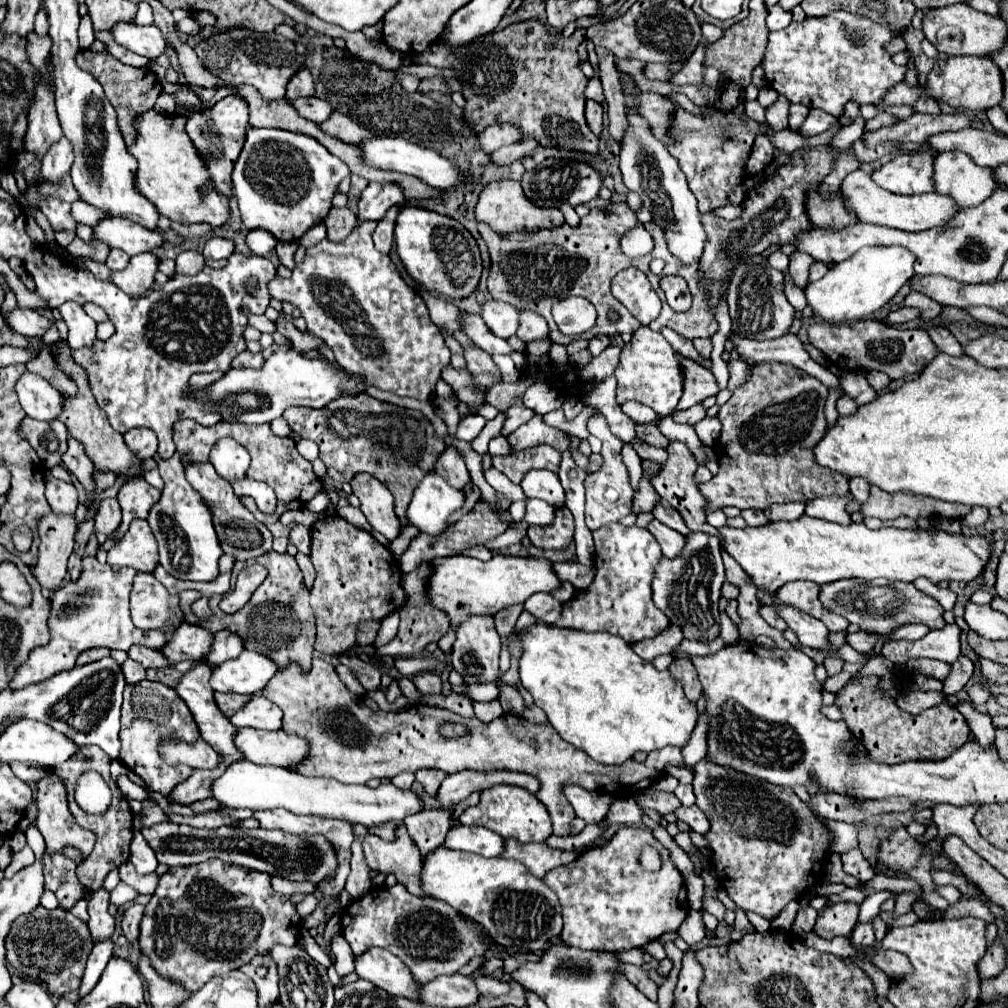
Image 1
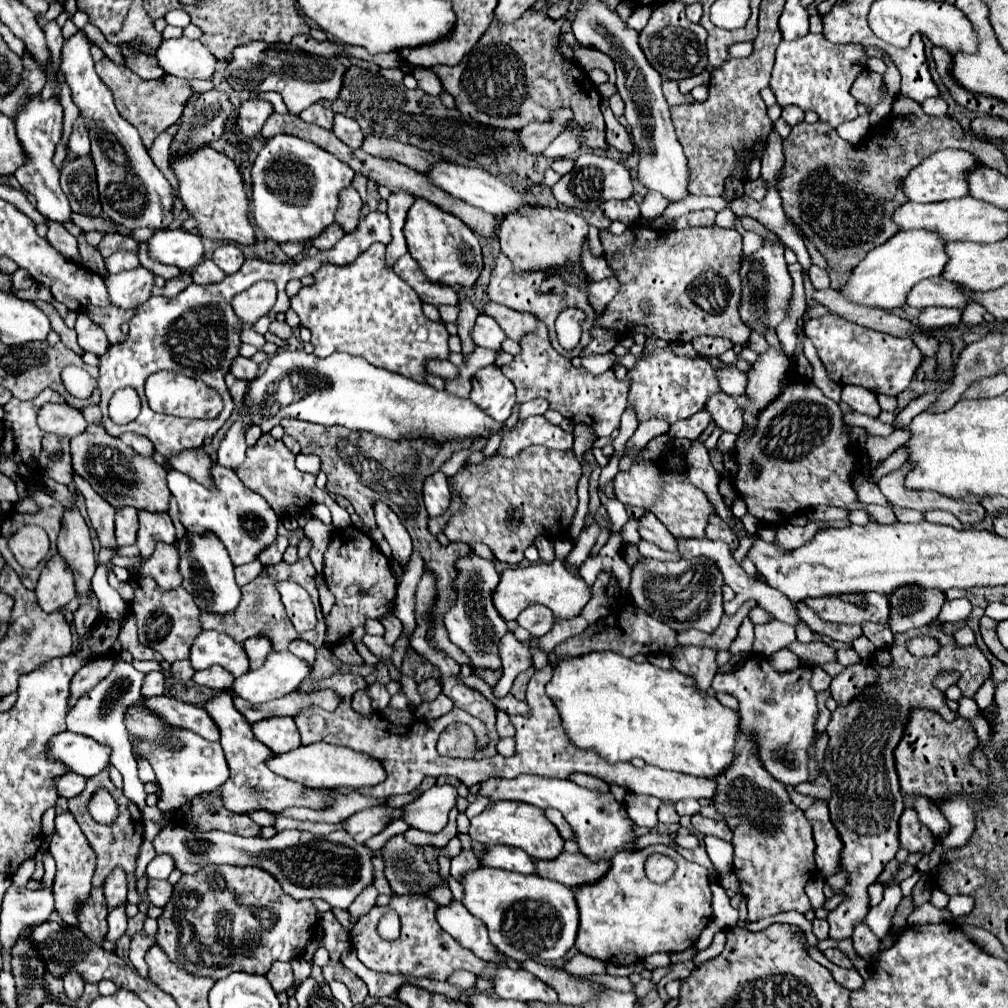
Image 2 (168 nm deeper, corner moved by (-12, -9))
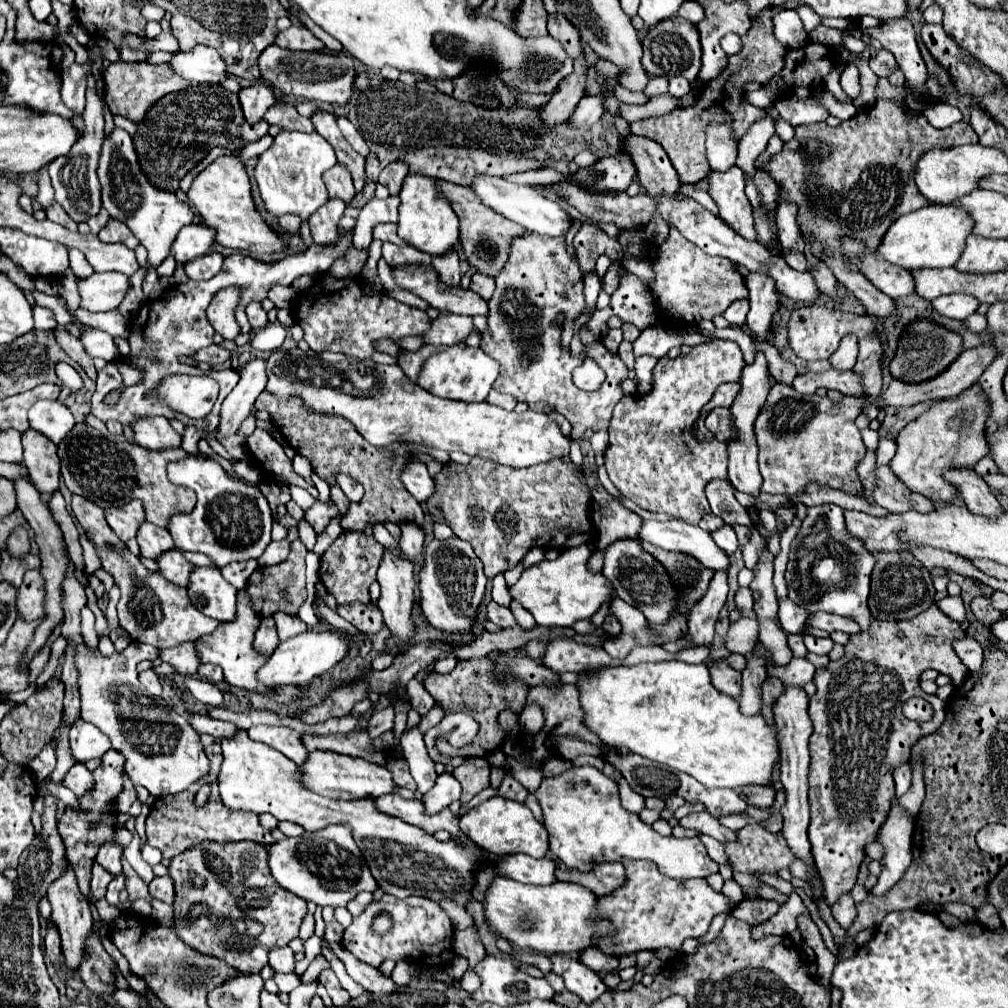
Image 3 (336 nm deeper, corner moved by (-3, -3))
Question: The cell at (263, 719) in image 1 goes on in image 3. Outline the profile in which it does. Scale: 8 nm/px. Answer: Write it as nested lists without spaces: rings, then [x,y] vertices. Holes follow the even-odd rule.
[[[251,726],[247,730],[251,740],[259,740],[275,750],[279,750],[281,754],[285,754],[287,758],[291,758],[293,762],[301,764],[307,756],[307,750],[303,748],[301,740],[299,740],[299,732],[287,728],[287,726]]]

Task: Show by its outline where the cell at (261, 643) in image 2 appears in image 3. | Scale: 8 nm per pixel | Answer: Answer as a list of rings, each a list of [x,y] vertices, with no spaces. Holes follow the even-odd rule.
[[[261,618],[261,624],[259,624],[257,632],[255,632],[253,644],[255,644],[255,650],[261,656],[271,656],[271,652],[279,644],[277,632],[275,632],[275,620],[273,618]]]

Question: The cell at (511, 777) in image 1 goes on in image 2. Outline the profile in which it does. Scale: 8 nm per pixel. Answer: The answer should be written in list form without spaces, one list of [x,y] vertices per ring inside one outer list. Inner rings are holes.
[[[518,776],[512,780],[490,780],[480,784],[478,796],[488,796],[492,802],[494,800],[518,800],[518,802],[528,802],[538,808],[556,808],[562,812],[566,822],[572,826],[574,840],[580,848],[580,852],[590,860],[590,862],[600,862],[610,858],[616,852],[622,850],[634,850],[636,844],[636,834],[634,834],[634,822],[628,818],[626,808],[608,792],[608,794],[598,794],[588,788],[576,786],[570,780],[556,780],[556,778],[542,778],[542,776]]]

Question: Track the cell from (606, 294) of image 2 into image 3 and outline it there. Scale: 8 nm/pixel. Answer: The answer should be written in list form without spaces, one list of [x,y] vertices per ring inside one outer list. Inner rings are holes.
[[[525,230],[523,236],[515,236],[511,240],[511,252],[509,258],[503,266],[503,270],[499,272],[499,276],[495,278],[497,288],[493,298],[489,300],[489,330],[481,336],[481,350],[487,352],[491,358],[495,358],[501,364],[501,372],[499,378],[495,380],[493,388],[503,392],[503,394],[511,394],[515,396],[519,402],[527,402],[531,406],[531,410],[537,412],[559,412],[563,414],[573,430],[571,430],[571,438],[581,438],[585,430],[607,430],[609,422],[611,422],[611,414],[613,408],[617,406],[617,402],[623,398],[619,382],[627,378],[627,366],[621,362],[619,356],[613,356],[607,352],[607,348],[603,346],[603,342],[595,342],[593,346],[587,346],[587,354],[597,362],[597,366],[605,372],[605,382],[601,384],[601,388],[597,388],[595,392],[585,392],[581,388],[577,388],[573,384],[573,370],[577,366],[583,364],[583,358],[573,358],[571,354],[561,352],[561,328],[555,326],[555,318],[559,312],[565,312],[567,318],[577,318],[581,314],[581,310],[585,308],[585,294],[583,294],[583,270],[579,266],[577,256],[569,254],[567,250],[567,242],[565,236],[543,236],[537,232],[529,232]]]

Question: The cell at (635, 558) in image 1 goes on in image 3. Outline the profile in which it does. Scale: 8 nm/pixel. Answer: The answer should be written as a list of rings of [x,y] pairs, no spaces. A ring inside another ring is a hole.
[[[561,636],[549,642],[543,664],[553,672],[581,672],[591,666],[609,666],[611,656],[603,648]]]

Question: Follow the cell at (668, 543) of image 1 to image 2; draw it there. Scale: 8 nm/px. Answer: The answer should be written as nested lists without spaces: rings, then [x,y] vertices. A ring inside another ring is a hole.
[[[646,512],[638,524],[638,532],[642,536],[642,540],[646,542],[652,542],[656,546],[660,546],[662,550],[666,552],[678,552],[676,550],[676,540],[674,536],[664,528],[664,524],[652,514],[652,512]]]

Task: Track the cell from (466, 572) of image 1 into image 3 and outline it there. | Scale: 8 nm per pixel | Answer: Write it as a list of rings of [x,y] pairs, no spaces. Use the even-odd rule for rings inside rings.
[[[579,544],[577,548],[567,548],[557,560],[543,560],[523,570],[517,584],[507,586],[509,596],[529,610],[535,622],[543,628],[547,626],[571,626],[575,620],[591,618],[601,602],[609,600],[613,588],[603,574],[593,574],[587,570],[587,558],[591,554],[591,544]]]

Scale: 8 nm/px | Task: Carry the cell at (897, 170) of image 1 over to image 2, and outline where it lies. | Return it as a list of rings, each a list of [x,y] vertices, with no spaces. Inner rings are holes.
[[[938,150],[908,174],[908,178],[904,180],[904,192],[910,198],[910,202],[942,202],[942,200],[962,198],[968,194],[968,182],[966,182],[968,170],[974,170],[976,166],[984,164],[970,152]]]

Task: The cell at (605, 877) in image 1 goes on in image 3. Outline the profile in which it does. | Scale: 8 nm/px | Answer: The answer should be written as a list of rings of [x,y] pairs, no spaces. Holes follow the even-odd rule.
[[[623,860],[625,882],[611,894],[597,898],[599,916],[607,916],[615,932],[601,936],[595,944],[597,950],[611,956],[627,956],[641,950],[673,948],[679,950],[683,940],[699,938],[707,934],[713,916],[729,912],[733,906],[723,894],[715,892],[703,878],[673,880],[659,872],[653,862],[647,860]]]

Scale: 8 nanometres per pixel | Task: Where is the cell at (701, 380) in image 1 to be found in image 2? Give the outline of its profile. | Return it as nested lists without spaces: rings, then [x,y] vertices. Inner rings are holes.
[[[724,392],[714,394],[708,400],[706,410],[712,414],[718,428],[722,428],[724,432],[740,434],[740,430],[742,430],[742,408],[738,406],[738,402],[732,396],[726,396]]]

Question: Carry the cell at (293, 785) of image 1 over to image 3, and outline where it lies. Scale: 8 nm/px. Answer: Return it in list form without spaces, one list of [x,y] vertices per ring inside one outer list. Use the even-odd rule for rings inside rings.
[[[443,772],[437,776],[435,786],[423,794],[421,802],[425,804],[425,814],[437,814],[443,808],[447,808],[451,802],[459,800],[461,796],[461,784],[453,778],[451,772]]]

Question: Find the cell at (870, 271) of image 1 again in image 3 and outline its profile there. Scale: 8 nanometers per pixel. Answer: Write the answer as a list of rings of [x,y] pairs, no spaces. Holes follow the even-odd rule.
[[[929,204],[907,216],[899,216],[885,232],[881,244],[875,248],[875,258],[895,264],[903,270],[925,270],[925,268],[947,268],[963,252],[965,238],[971,234],[971,218],[967,212],[949,204]]]

